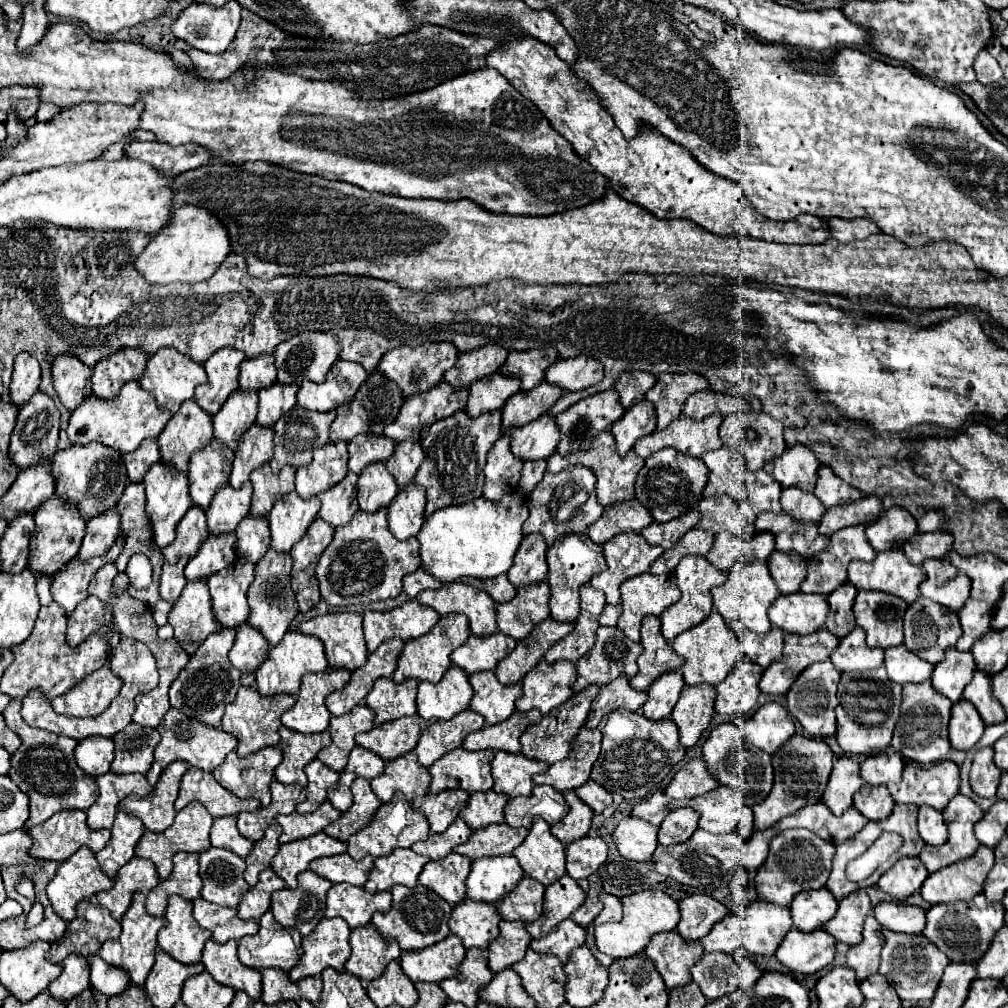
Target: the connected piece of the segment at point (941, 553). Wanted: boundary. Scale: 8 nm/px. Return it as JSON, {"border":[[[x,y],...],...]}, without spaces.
{"border":[[[937,530],[927,534],[915,534],[903,544],[905,556],[913,560],[913,564],[923,564],[927,558],[945,558],[951,550],[953,536],[949,530]]]}

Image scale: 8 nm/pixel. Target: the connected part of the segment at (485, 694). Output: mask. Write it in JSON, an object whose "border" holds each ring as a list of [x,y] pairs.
{"border":[[[477,672],[469,676],[473,698],[469,708],[483,714],[487,724],[503,722],[515,712],[515,700],[521,696],[521,684],[505,686],[493,672]]]}

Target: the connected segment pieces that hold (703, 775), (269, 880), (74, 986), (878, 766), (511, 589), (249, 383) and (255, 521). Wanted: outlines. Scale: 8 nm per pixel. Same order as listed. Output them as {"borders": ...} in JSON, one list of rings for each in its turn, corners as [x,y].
{"borders":[[[[689,760],[681,770],[673,776],[671,784],[667,786],[667,794],[671,798],[695,798],[705,792],[711,792],[719,784],[709,776],[705,768],[705,760]]],[[[265,868],[259,874],[259,882],[243,894],[239,908],[237,908],[239,916],[245,920],[261,918],[269,910],[271,894],[281,888],[285,888],[285,882],[279,876],[275,876],[275,872],[271,868]]],[[[73,954],[63,962],[63,972],[57,980],[49,984],[49,992],[55,998],[71,1000],[79,992],[89,988],[89,960],[85,956]]],[[[879,752],[869,756],[861,764],[861,778],[871,786],[897,782],[901,780],[901,772],[903,772],[903,758],[897,752]]],[[[501,574],[495,578],[485,578],[485,580],[481,580],[481,578],[461,578],[461,580],[477,590],[487,592],[497,604],[507,602],[509,598],[515,596],[515,586],[507,580],[507,574]]],[[[261,354],[257,358],[247,358],[241,364],[239,388],[241,390],[263,390],[277,382],[277,368],[273,354]]],[[[249,514],[239,522],[235,534],[237,534],[235,548],[249,562],[261,560],[269,550],[271,534],[269,534],[267,518],[257,518]]]]}

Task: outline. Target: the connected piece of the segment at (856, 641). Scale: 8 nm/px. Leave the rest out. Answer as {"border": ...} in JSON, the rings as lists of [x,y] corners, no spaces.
{"border":[[[855,626],[845,638],[841,638],[837,650],[831,656],[831,662],[841,672],[875,670],[883,664],[883,650],[867,646],[865,632]]]}

